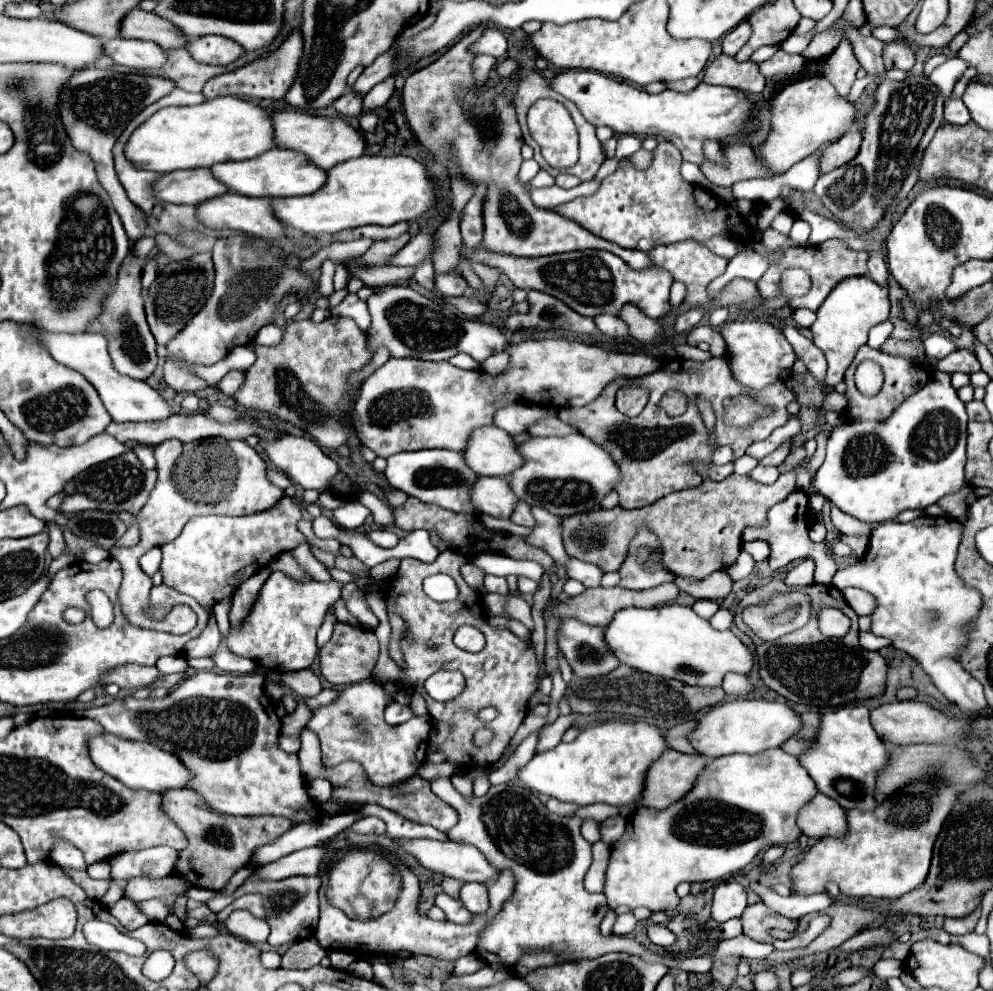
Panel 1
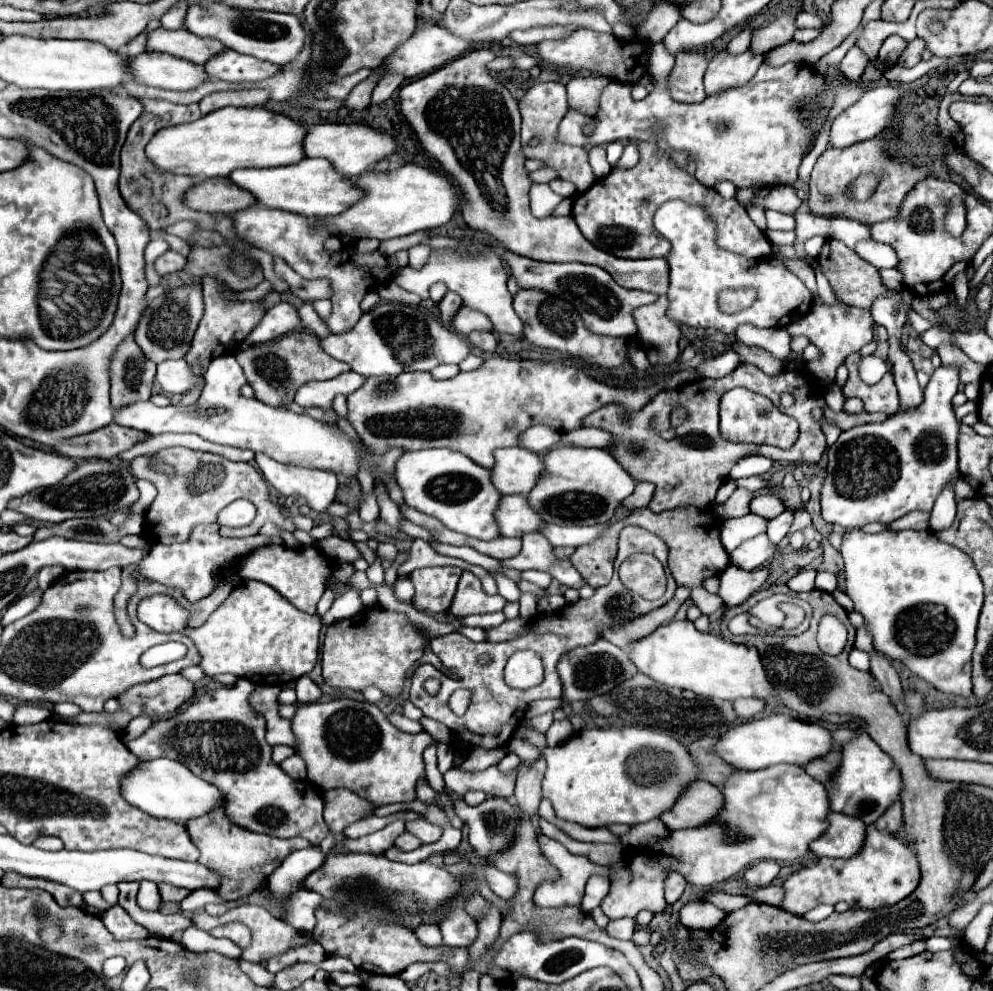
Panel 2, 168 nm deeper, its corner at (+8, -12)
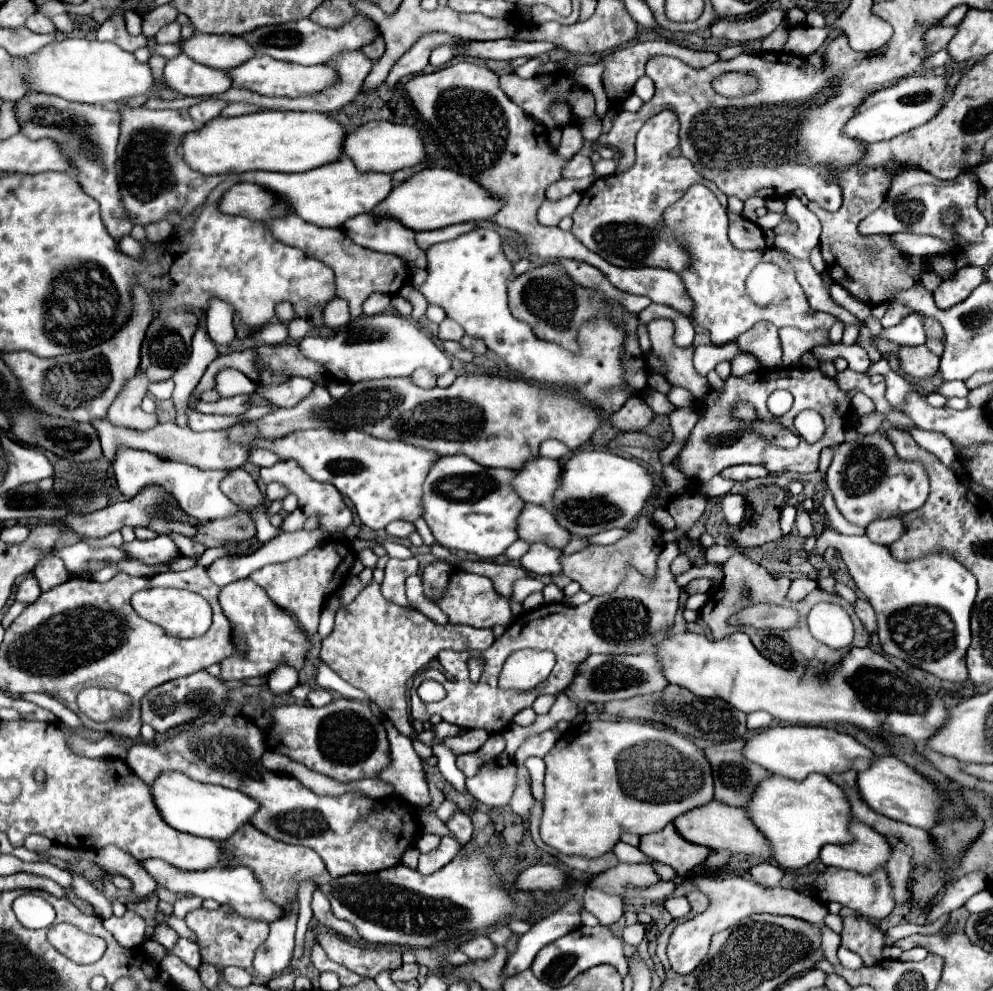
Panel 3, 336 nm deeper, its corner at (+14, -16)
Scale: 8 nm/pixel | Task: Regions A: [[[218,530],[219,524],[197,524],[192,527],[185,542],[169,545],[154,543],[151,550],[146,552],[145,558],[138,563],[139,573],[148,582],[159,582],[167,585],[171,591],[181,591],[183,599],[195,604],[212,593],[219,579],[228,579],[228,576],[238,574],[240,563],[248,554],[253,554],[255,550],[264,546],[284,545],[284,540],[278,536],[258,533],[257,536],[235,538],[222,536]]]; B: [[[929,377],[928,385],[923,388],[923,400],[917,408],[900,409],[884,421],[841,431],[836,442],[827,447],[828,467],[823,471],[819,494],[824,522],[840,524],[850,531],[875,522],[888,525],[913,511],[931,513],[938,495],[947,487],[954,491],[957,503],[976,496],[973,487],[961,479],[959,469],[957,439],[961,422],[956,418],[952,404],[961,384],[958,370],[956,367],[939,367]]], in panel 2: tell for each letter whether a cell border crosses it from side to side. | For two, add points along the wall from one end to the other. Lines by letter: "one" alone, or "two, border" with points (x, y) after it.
A: one
B: one

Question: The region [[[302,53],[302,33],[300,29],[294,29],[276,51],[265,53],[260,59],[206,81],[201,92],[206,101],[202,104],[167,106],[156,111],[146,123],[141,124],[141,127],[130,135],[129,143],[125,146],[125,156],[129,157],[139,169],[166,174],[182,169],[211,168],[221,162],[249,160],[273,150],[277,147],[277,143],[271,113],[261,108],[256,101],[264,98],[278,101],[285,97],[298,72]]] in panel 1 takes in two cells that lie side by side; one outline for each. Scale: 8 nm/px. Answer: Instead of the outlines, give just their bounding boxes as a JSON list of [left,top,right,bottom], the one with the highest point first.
[[201,29,302,101],[125,96,277,174]]

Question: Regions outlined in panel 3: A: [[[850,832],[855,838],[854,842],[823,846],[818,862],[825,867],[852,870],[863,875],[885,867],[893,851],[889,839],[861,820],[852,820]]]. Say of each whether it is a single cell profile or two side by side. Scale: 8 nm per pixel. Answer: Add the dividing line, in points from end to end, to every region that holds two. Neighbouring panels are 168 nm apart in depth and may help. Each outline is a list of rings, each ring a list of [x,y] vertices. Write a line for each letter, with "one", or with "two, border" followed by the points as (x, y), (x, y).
A: one

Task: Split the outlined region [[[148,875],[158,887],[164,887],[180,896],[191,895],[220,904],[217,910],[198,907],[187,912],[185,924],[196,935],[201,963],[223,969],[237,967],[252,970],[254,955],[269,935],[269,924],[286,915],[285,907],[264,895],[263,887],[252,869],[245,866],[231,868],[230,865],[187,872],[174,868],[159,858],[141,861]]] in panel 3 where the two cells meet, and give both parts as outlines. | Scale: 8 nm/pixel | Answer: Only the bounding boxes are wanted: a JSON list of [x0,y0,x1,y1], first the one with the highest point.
[[141,858,286,925],[185,905,269,970]]

